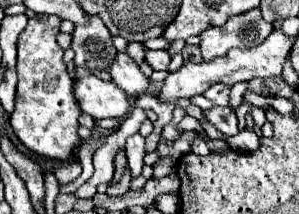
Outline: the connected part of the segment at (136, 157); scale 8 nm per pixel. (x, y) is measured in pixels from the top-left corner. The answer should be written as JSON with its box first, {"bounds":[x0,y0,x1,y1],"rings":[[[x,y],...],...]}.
{"bounds":[126,133,144,177],"rings":[[[140,133],[128,137],[126,141],[126,159],[132,169],[132,177],[138,177],[142,173],[142,161],[144,161],[144,137]]]}

